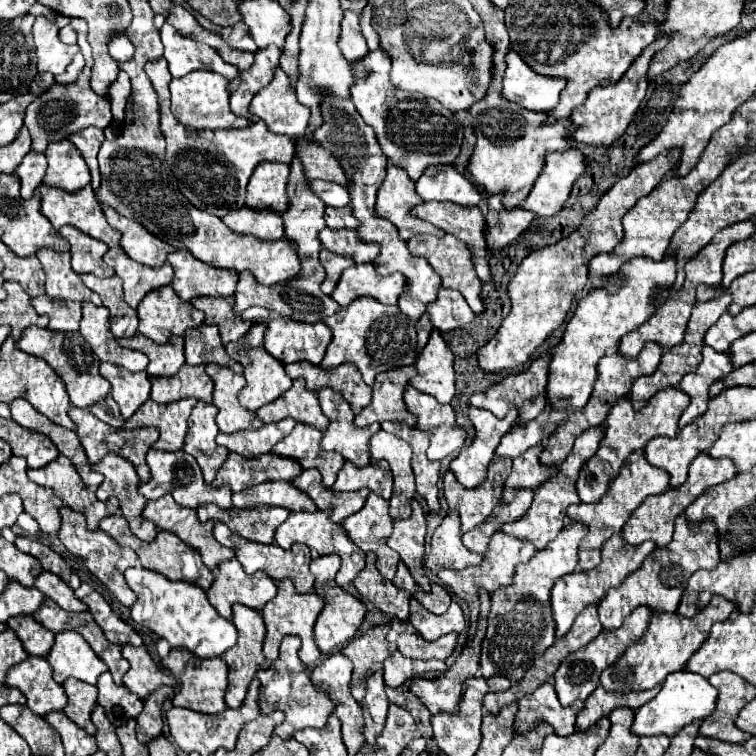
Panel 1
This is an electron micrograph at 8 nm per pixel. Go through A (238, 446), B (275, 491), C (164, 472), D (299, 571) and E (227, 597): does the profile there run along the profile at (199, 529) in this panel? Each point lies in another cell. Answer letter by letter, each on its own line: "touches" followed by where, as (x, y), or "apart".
A: apart
B: apart
C: touches (174, 499)
D: touches (220, 542)
E: touches (222, 561)

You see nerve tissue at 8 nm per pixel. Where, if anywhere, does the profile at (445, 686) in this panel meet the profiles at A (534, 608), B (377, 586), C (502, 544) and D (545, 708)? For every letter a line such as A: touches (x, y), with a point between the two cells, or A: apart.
A: touches (486, 626)
B: apart
C: touches (479, 602)
D: apart

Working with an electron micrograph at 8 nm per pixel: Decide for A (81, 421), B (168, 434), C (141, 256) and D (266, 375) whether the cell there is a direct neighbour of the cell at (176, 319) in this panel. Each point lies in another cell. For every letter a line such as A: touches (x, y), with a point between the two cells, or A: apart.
A: apart
B: apart
C: apart
D: apart

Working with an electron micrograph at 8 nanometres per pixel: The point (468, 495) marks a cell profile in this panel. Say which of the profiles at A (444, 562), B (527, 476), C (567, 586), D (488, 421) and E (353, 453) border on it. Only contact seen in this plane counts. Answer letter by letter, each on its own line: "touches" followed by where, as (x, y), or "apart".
A: touches (459, 519)
B: touches (505, 481)
C: apart
D: touches (471, 488)
E: apart

